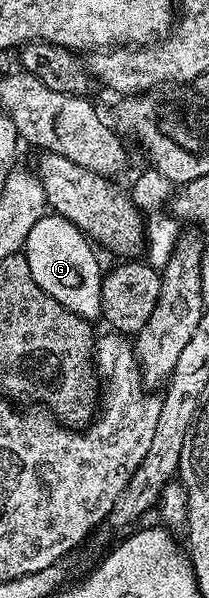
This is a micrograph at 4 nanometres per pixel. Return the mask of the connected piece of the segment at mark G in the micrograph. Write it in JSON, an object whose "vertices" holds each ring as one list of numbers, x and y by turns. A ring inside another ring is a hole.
{"vertices":[[51,211,45,212,44,217,30,227,30,235,26,235,22,250,24,258,30,263,30,275,34,275,34,283,38,283,46,295,58,299,62,307,74,311,74,315,89,319,101,316,104,278,95,251,93,242,85,237,77,225]]}

